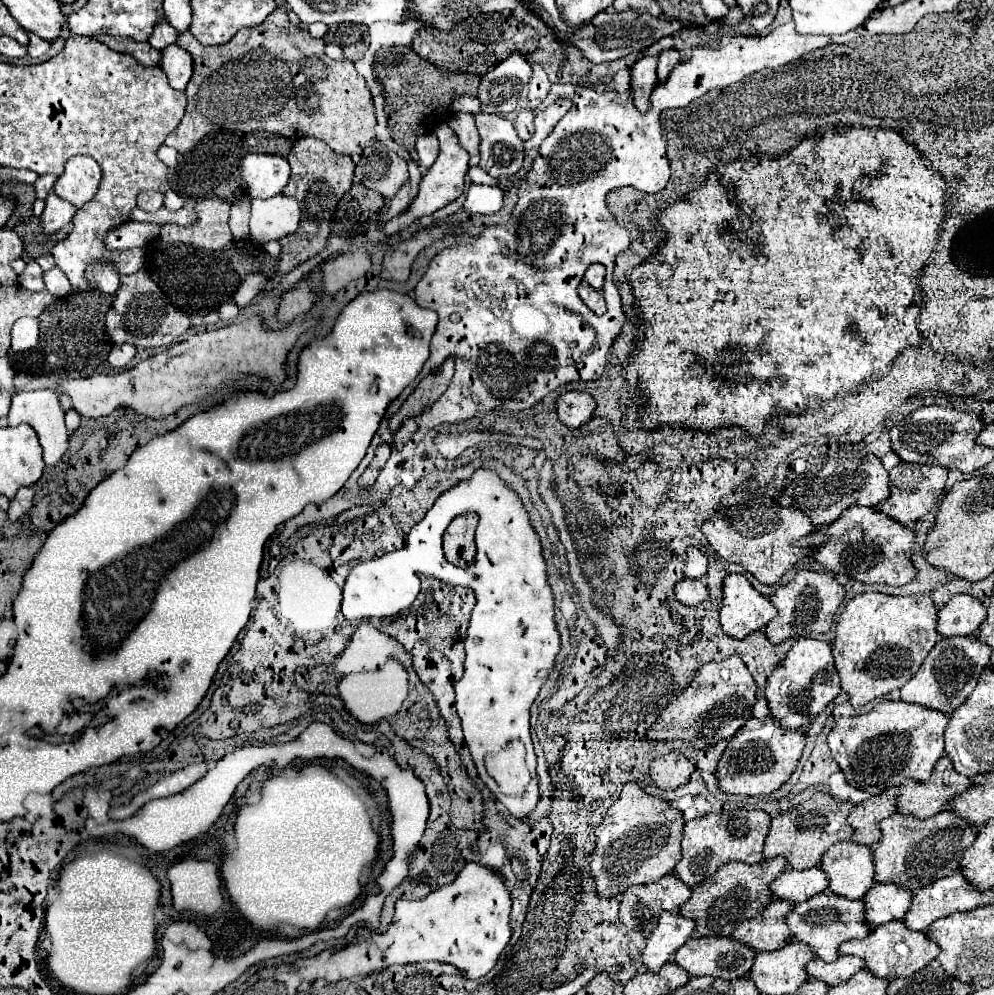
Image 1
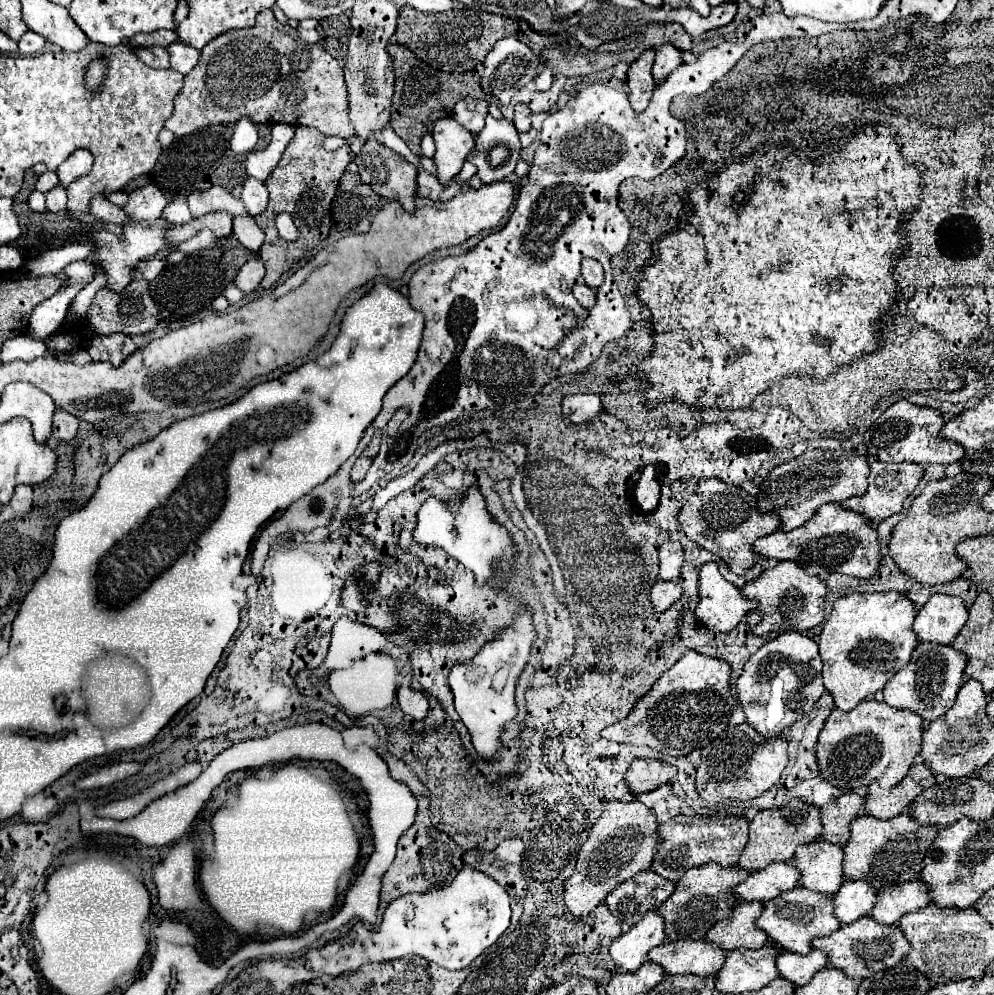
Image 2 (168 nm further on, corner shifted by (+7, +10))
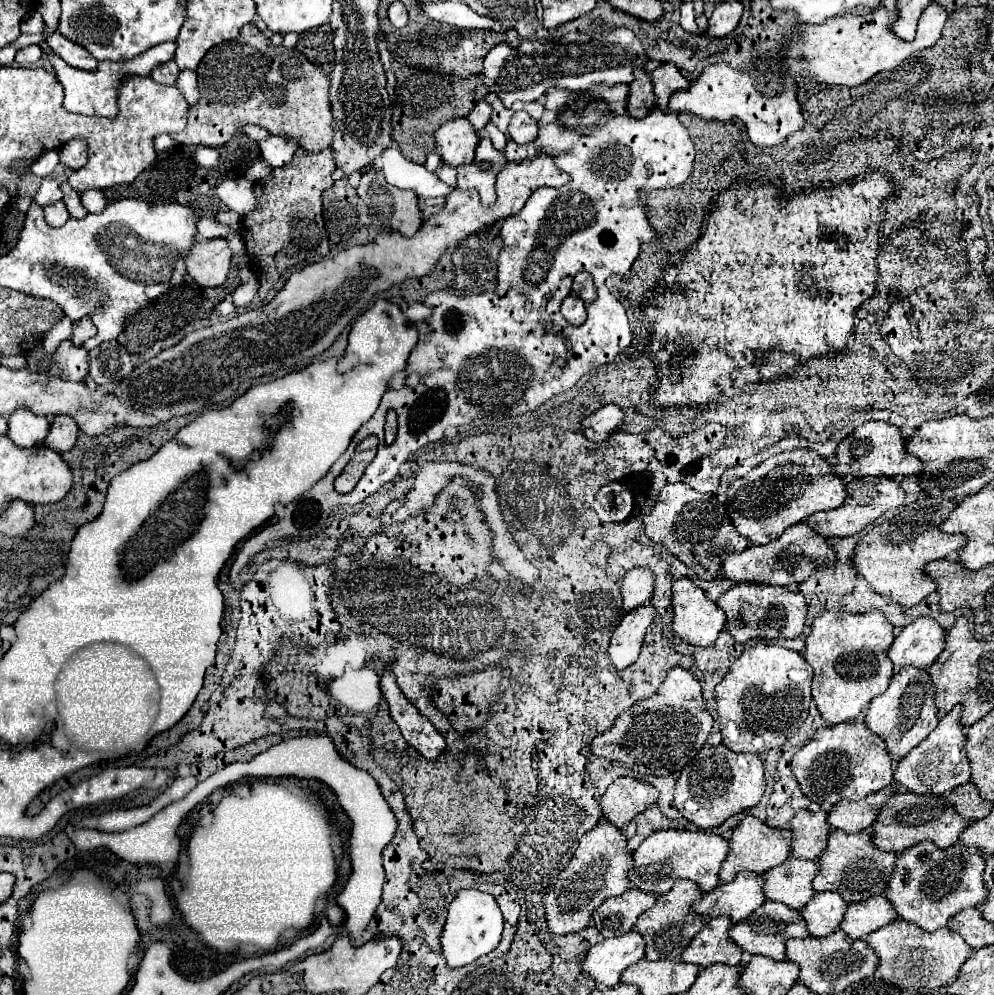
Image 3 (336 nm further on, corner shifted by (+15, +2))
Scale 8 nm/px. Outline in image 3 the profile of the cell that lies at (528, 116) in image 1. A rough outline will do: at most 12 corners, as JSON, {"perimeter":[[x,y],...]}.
{"perimeter":[[516,112],[508,126],[510,138],[526,144],[538,138],[538,122]]}

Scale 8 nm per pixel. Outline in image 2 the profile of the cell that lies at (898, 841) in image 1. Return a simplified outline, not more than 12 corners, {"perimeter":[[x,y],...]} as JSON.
{"perimeter":[[908,814],[852,822],[844,876],[916,880],[938,828]]}

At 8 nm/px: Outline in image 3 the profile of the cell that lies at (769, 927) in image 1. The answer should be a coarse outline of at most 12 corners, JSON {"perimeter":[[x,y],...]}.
{"perimeter":[[728,916],[708,920],[682,962],[738,966],[742,950],[726,934]]}

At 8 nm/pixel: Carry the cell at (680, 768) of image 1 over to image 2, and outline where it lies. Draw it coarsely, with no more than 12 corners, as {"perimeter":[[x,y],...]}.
{"perimeter":[[638,758],[628,768],[628,786],[650,792],[676,776],[664,760]]}

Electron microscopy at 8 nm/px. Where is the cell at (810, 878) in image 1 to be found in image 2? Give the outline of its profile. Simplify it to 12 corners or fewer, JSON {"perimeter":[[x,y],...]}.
{"perimeter":[[776,862],[736,886],[748,902],[768,902],[796,886],[796,866]]}

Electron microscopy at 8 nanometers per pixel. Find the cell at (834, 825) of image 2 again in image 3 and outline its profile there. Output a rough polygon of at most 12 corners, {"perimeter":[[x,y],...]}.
{"perimeter":[[798,810],[790,818],[790,856],[816,860],[830,826],[826,812]]}

